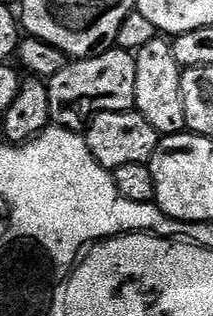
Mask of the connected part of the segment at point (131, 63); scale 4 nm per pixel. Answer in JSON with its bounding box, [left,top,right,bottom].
[47,48,136,131]

